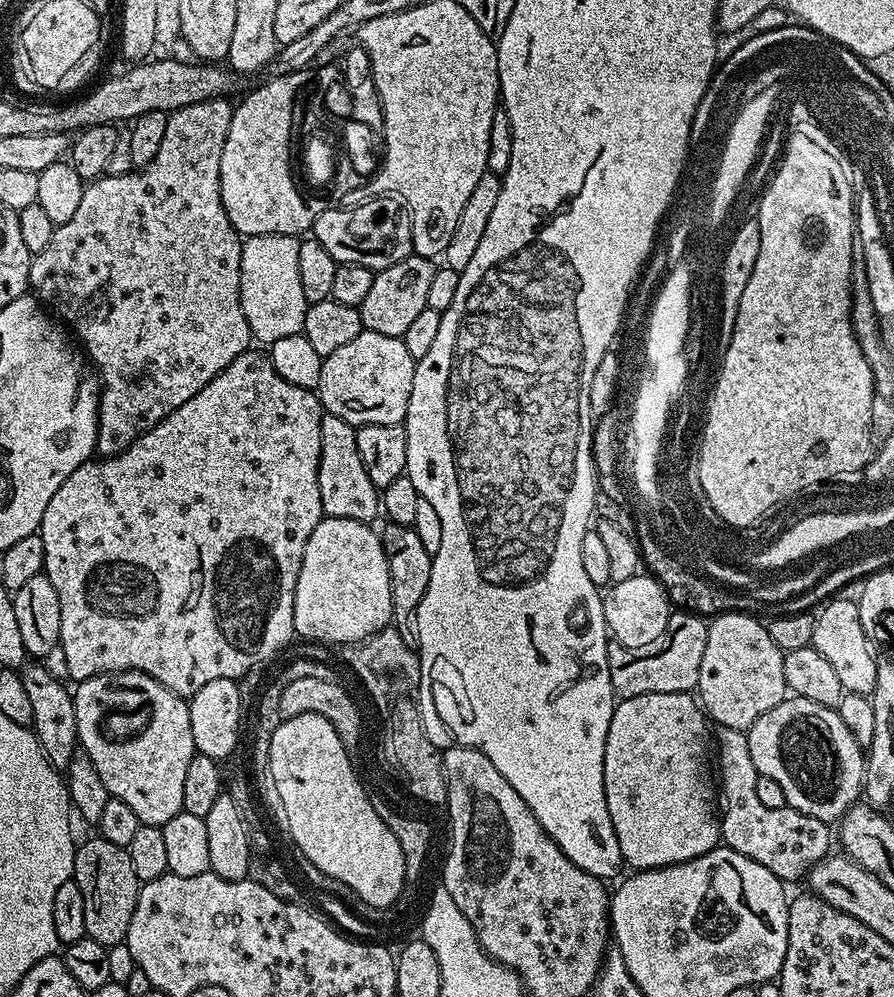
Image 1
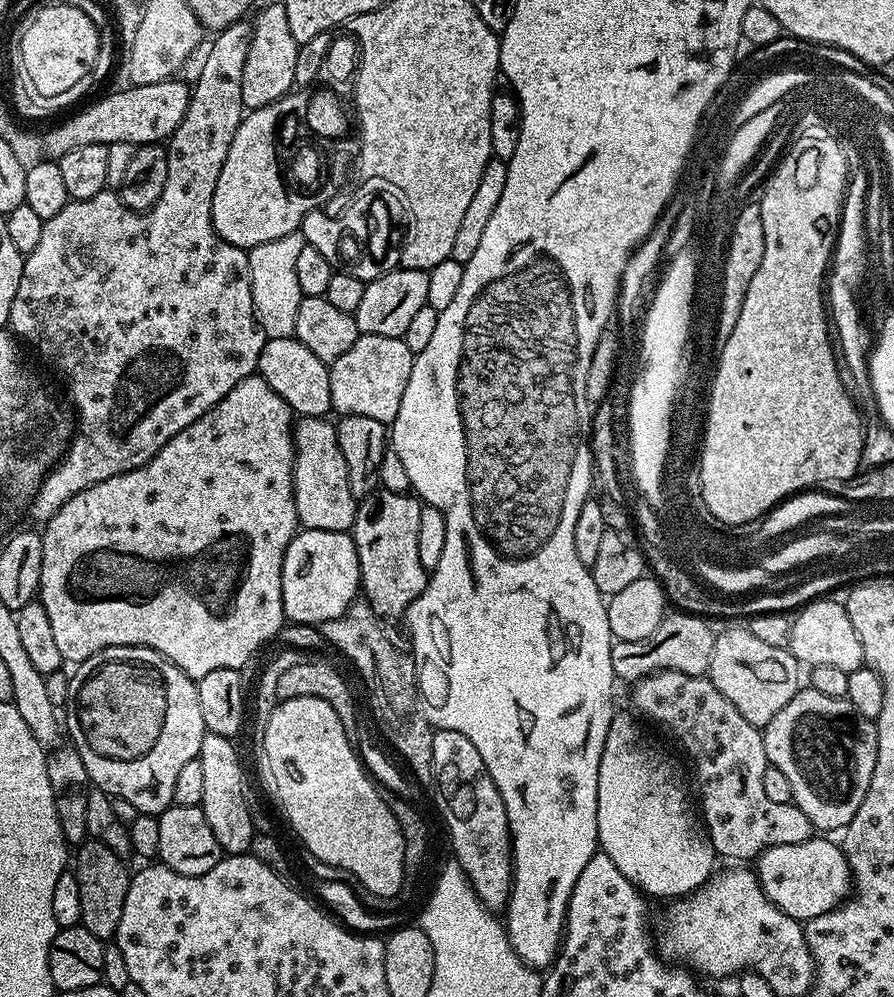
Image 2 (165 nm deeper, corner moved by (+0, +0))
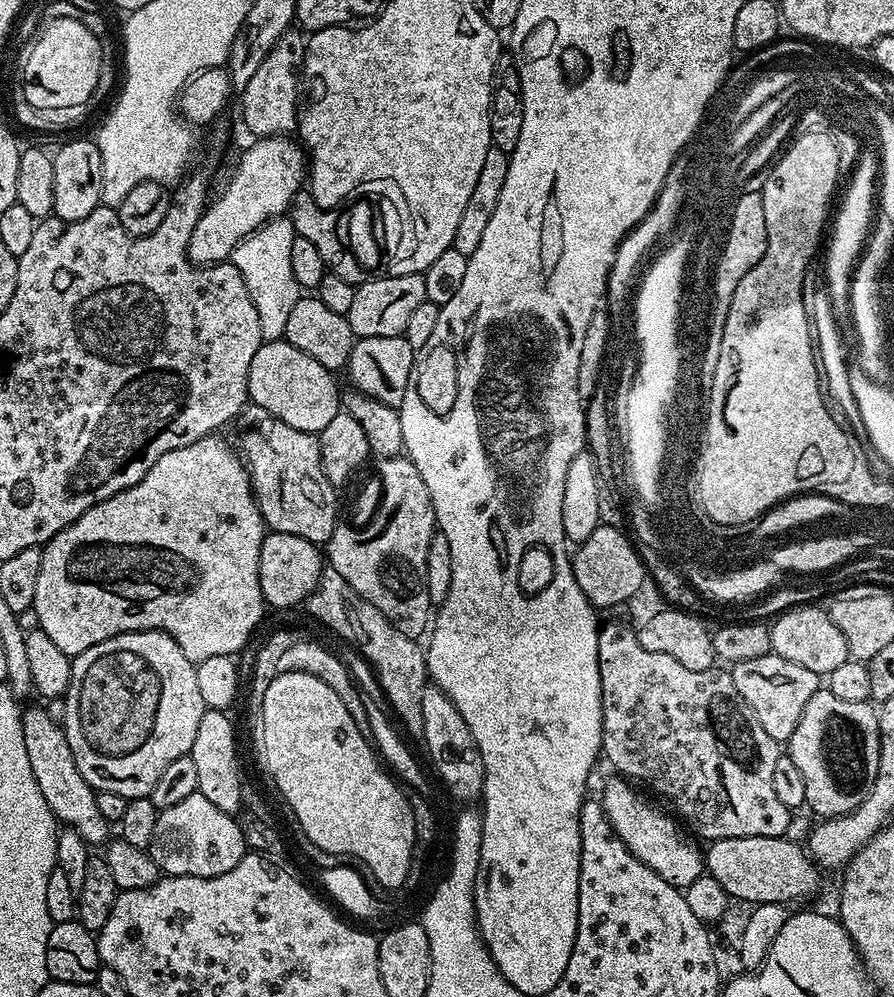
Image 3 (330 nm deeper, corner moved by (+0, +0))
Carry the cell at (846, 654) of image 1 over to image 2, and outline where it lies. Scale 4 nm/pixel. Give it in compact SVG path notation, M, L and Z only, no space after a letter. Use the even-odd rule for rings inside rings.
M836 598L813 600L795 613L787 649L801 665L812 668L834 666L837 670L852 673L865 667L862 642L858 642L858 634L850 622L850 614L846 614L843 603L839 599L832 599Z

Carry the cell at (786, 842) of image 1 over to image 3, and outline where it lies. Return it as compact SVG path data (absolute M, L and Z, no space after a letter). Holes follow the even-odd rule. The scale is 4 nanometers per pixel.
M605 623L598 634L598 674L602 682L602 742L600 746L603 759L605 761L608 759L620 771L617 773L621 777L643 786L649 793L657 792L658 795L672 800L673 806L676 807L675 815L701 841L753 838L754 835L783 837L788 831L790 809L782 806L782 802L774 795L774 766L782 755L781 745L774 738L770 738L766 730L762 730L762 725L758 723L754 710L750 710L750 706L746 706L746 698L738 694L738 686L734 686L731 671L719 672L718 669L719 667L713 666L706 670L686 670L686 666L682 666L682 662L676 661L675 658L670 658L670 654L654 654L654 650L646 650L642 646L635 627L632 629L628 624Z

